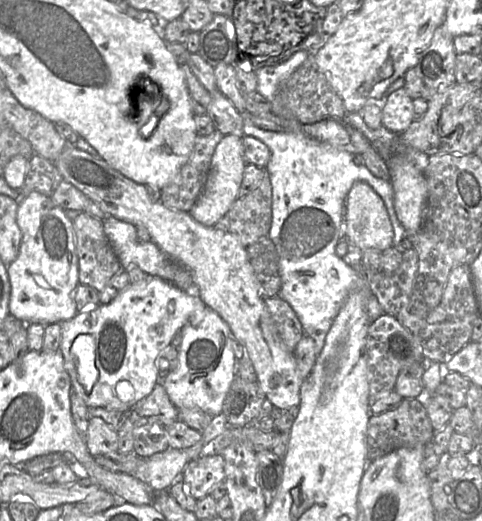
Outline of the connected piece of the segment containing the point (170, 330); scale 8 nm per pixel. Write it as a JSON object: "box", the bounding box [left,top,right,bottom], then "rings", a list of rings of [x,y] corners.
{"box":[60,276,207,411],"rings":[[[151,276],[140,284],[129,284],[110,303],[79,312],[70,320],[61,322],[60,351],[72,388],[89,408],[131,411],[155,388],[160,376],[155,360],[162,349],[170,345],[175,334],[189,322],[195,312],[203,312],[207,306],[200,297],[180,290],[170,282]]]}

